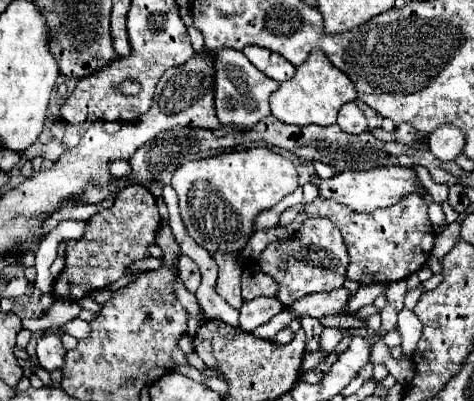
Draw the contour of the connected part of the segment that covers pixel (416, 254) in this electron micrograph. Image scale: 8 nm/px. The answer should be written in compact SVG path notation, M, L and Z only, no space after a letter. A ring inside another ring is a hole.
M407 194L403 196L395 206L389 208L379 208L371 214L357 214L350 208L335 201L314 201L308 204L306 210L301 213L287 228L275 226L267 230L254 232L247 240L247 246L239 252L243 259L257 260L261 250L273 242L273 240L287 240L299 232L299 226L303 226L303 221L311 216L326 215L343 234L347 252L349 252L349 266L347 266L347 280L355 280L361 286L367 284L391 284L397 280L403 280L411 274L415 274L429 258L429 252L433 248L433 226L427 216L427 202L421 194ZM317 208L319 210L317 210ZM319 211L318 213L316 213Z

